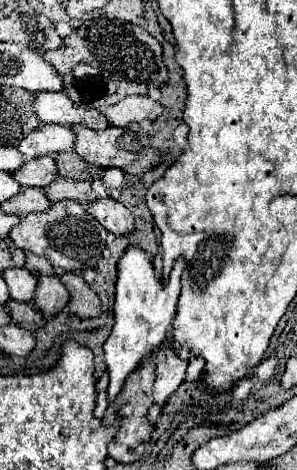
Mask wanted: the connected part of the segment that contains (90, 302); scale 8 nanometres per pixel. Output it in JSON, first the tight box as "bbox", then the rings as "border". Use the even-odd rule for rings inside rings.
{"bbox":[59,273,101,317],"border":[[[63,273],[59,277],[67,291],[71,293],[69,309],[79,317],[97,317],[101,313],[99,295],[85,283],[85,279],[77,273]]]}

